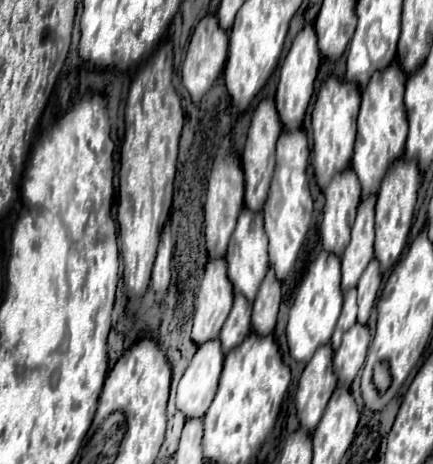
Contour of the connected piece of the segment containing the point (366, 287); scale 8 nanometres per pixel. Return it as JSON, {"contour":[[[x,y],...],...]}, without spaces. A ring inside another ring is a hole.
{"contour":[[[373,258],[369,262],[369,266],[365,268],[359,284],[357,284],[357,304],[359,304],[359,314],[357,314],[357,322],[361,324],[367,324],[369,320],[369,314],[371,314],[371,308],[375,304],[375,298],[377,298],[377,292],[379,292],[379,286],[381,286],[381,272],[379,272],[379,262]]]}

